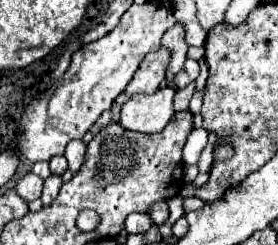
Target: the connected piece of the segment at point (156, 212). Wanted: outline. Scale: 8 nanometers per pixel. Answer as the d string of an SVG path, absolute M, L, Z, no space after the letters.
M155 202L151 208L149 208L149 216L155 224L163 224L163 220L169 216L169 208L167 208L167 202Z

